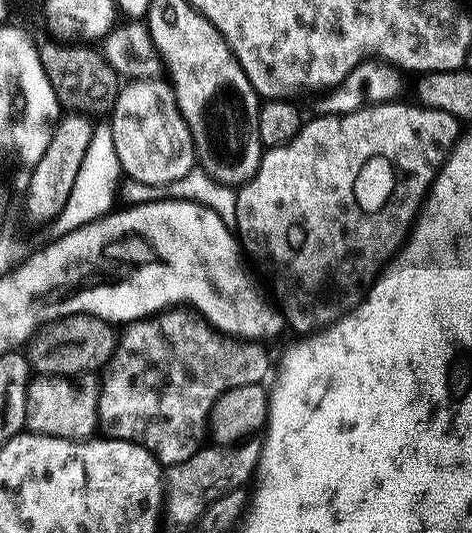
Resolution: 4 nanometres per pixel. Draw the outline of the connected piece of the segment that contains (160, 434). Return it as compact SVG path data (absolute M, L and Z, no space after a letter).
M171 306L143 319L131 320L123 328L126 329L117 337L114 352L100 376L96 424L103 437L131 440L144 446L163 466L191 459L203 447L208 436L210 411L224 390L262 384L265 376L269 377L272 372L272 360L270 364L265 343L219 332L202 313L186 306Z

